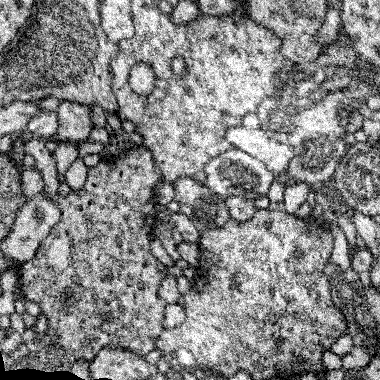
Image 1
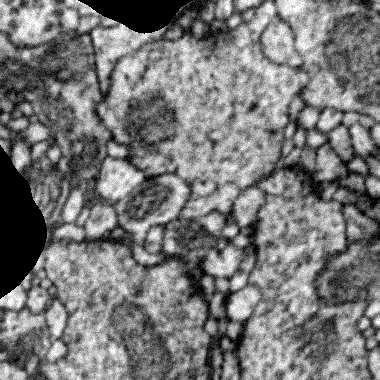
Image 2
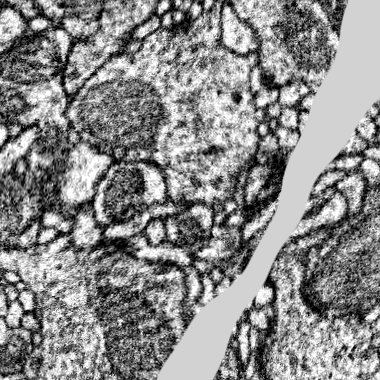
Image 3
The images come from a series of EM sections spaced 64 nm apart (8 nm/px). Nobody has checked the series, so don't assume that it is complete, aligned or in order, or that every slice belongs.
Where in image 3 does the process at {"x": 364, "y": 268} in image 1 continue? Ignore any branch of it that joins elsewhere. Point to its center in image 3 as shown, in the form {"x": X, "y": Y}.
{"x": 16, "y": 310}

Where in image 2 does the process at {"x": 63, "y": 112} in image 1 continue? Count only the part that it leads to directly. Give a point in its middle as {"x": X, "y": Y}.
{"x": 341, "y": 141}

